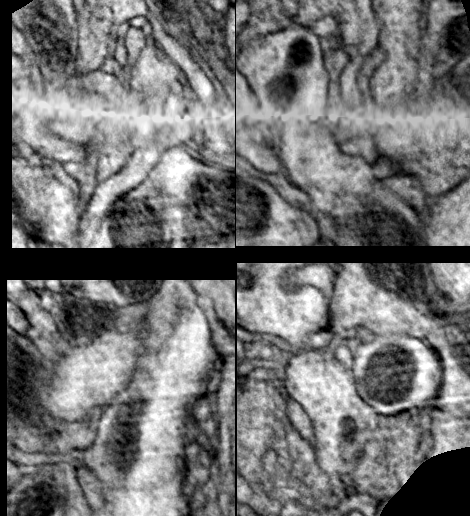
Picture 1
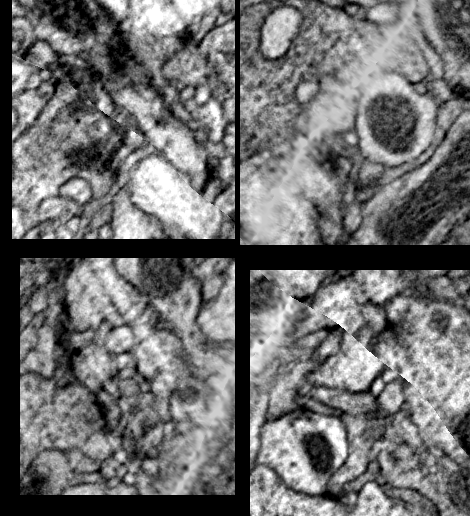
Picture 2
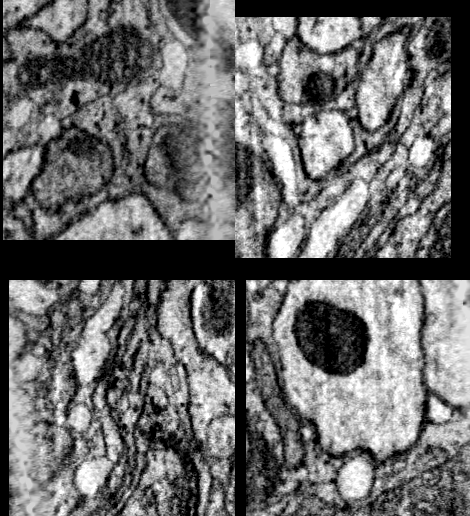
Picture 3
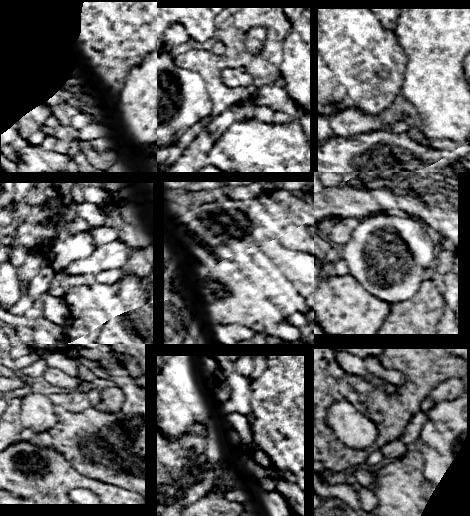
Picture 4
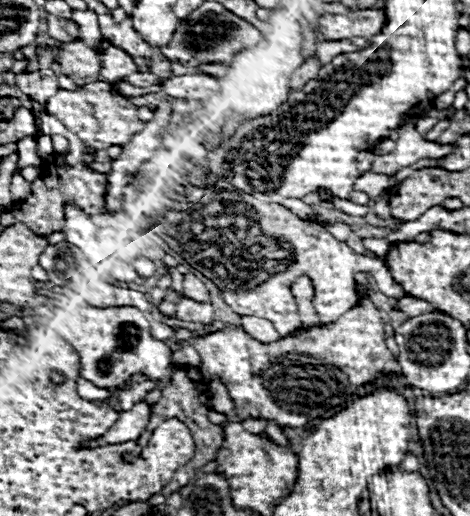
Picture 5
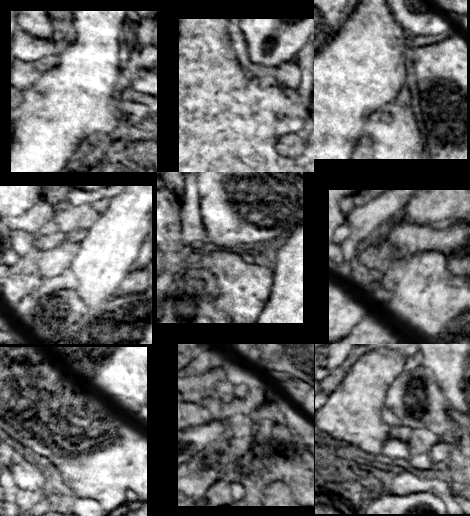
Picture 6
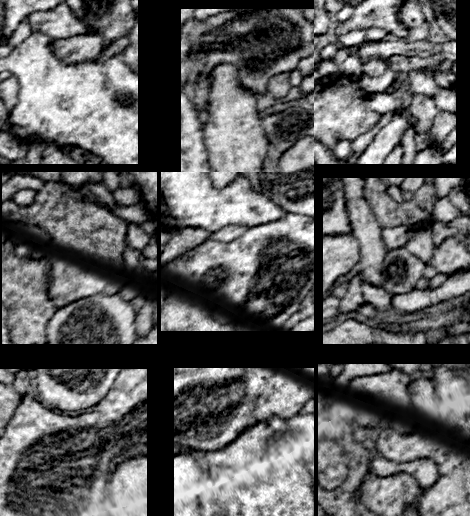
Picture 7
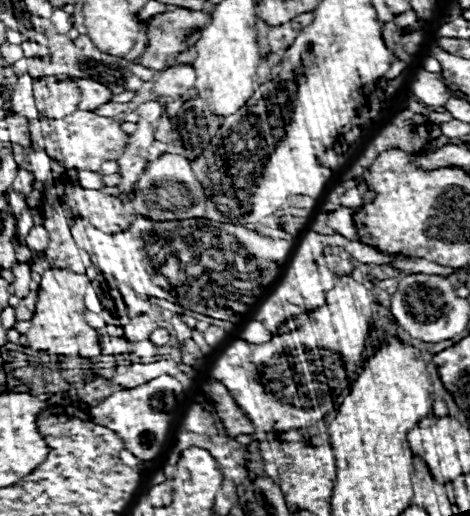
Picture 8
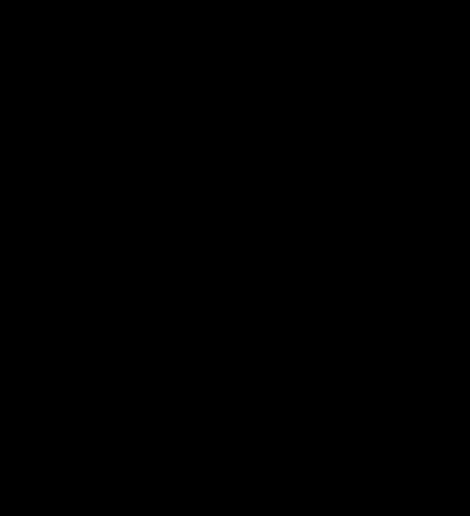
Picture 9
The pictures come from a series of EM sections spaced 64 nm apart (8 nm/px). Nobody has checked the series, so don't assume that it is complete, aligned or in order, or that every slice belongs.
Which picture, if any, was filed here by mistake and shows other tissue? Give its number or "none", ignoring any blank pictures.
3

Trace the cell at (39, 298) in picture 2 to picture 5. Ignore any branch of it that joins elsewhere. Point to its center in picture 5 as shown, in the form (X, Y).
(41, 85)

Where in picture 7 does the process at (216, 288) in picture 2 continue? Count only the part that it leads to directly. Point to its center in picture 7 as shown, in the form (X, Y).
(99, 106)

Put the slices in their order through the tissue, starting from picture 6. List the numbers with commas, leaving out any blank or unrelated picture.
6, 8, 5, 1, 7, 4, 2

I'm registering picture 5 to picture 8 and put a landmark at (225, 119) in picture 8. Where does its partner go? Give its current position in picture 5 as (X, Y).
(249, 113)

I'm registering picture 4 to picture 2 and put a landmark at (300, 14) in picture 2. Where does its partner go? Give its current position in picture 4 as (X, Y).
(379, 428)

